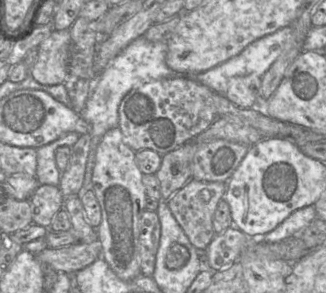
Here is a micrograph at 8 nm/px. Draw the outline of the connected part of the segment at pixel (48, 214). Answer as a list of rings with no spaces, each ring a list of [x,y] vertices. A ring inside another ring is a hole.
[[[43,184],[29,200],[33,207],[33,223],[49,228],[56,213],[64,207],[65,197],[58,186]]]

